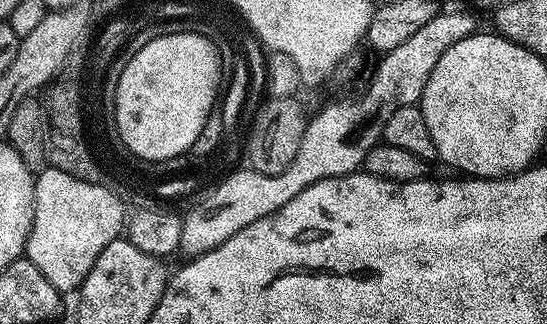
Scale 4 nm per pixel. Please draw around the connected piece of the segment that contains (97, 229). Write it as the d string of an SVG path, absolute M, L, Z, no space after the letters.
M53 168L41 170L34 179L34 222L26 240L25 260L31 261L36 271L40 271L40 275L44 275L59 293L69 295L81 290L88 271L92 271L92 263L100 259L100 251L123 236L123 206L112 192L95 188L94 184L72 174Z

